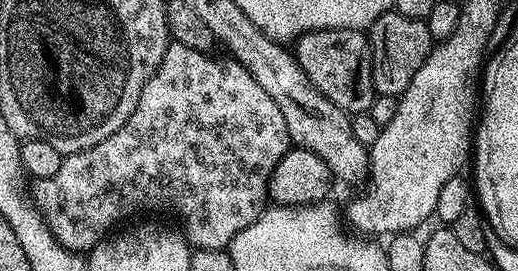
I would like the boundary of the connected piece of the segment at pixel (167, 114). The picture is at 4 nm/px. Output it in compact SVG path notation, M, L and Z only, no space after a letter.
M172 41L168 45L161 64L155 69L155 75L145 84L129 120L125 120L125 124L121 124L121 128L117 128L117 132L113 132L96 146L90 146L88 150L82 150L79 154L66 155L61 168L57 171L57 176L53 176L49 180L36 178L30 183L29 194L33 199L35 210L43 218L47 230L66 250L89 252L118 227L115 226L118 222L123 222L126 218L133 217L134 214L143 214L146 210L160 210L163 214L176 214L180 224L183 225L181 227L183 237L196 250L227 250L237 236L237 232L245 232L245 228L249 228L249 224L253 224L263 215L269 202L267 185L273 176L273 168L277 168L281 156L285 156L293 146L289 136L289 128L285 128L285 116L281 116L281 108L277 108L277 104L273 104L270 96L261 89L261 84L257 84L257 80L253 80L253 76L242 64L230 56L210 58L211 56L206 50L185 48L185 44Z

